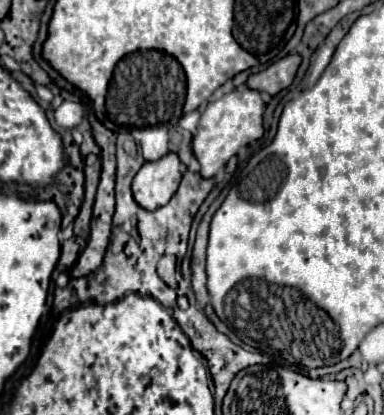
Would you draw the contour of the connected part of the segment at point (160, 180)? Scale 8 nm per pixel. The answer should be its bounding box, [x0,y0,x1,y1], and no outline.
[133,153,181,211]

